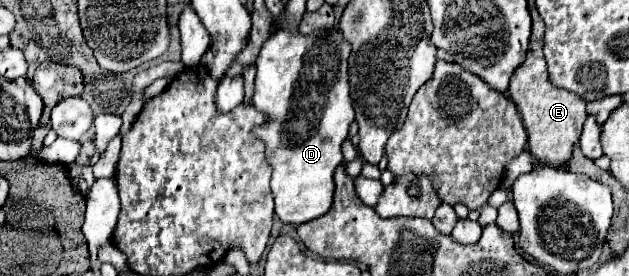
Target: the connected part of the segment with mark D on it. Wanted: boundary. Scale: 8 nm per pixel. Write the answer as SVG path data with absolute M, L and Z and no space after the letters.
M340 28L314 30L310 34L278 30L262 46L256 58L256 80L252 102L256 108L268 114L268 122L256 128L256 136L266 142L266 156L272 166L272 194L276 204L276 216L284 224L304 224L332 206L334 198L334 170L342 164L342 142L348 138L348 128L354 122L354 106L348 84L348 56L352 46L342 36Z

